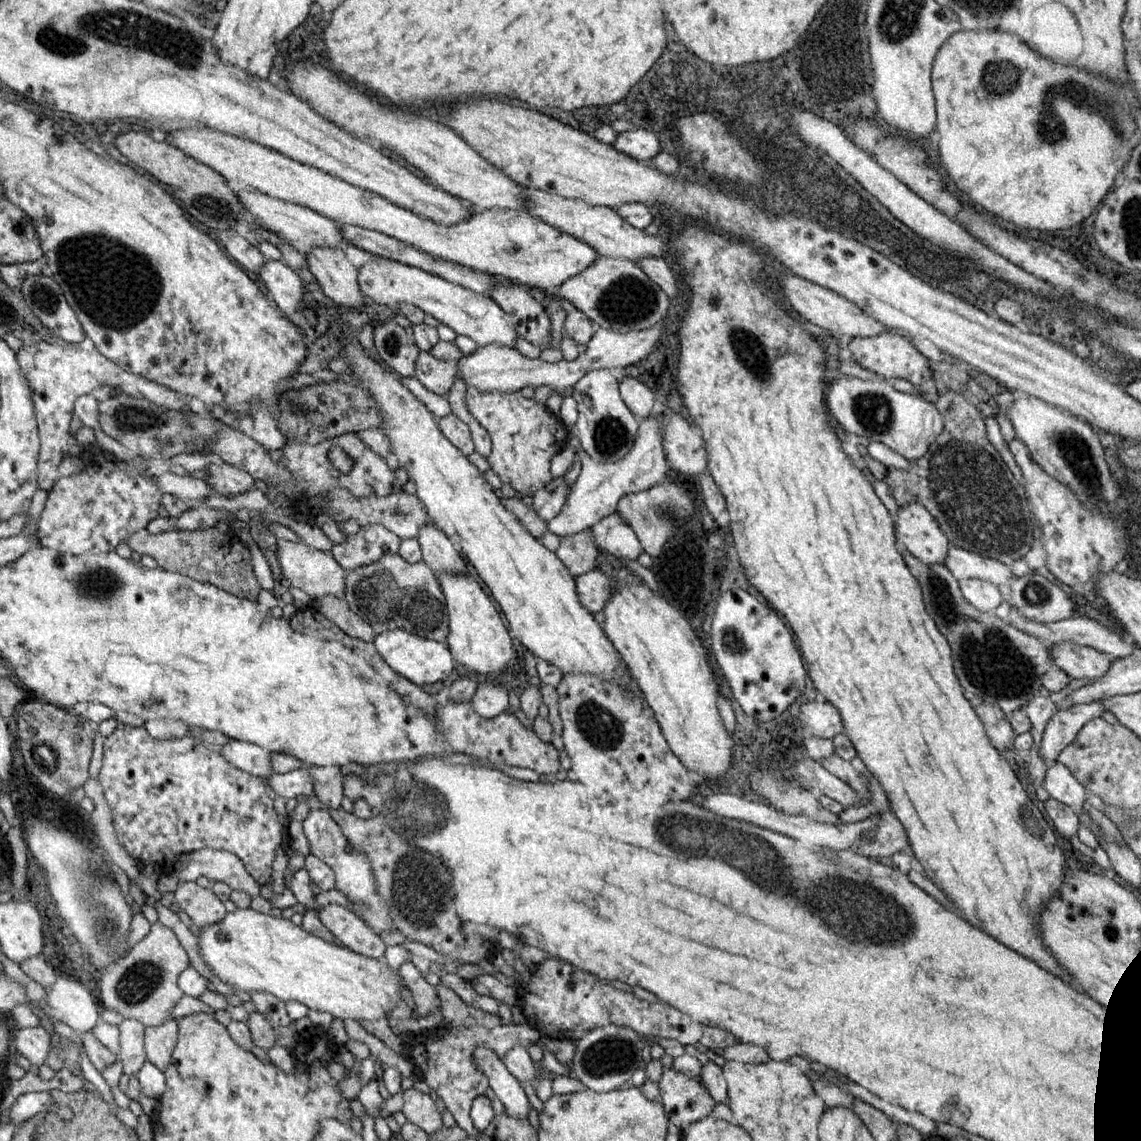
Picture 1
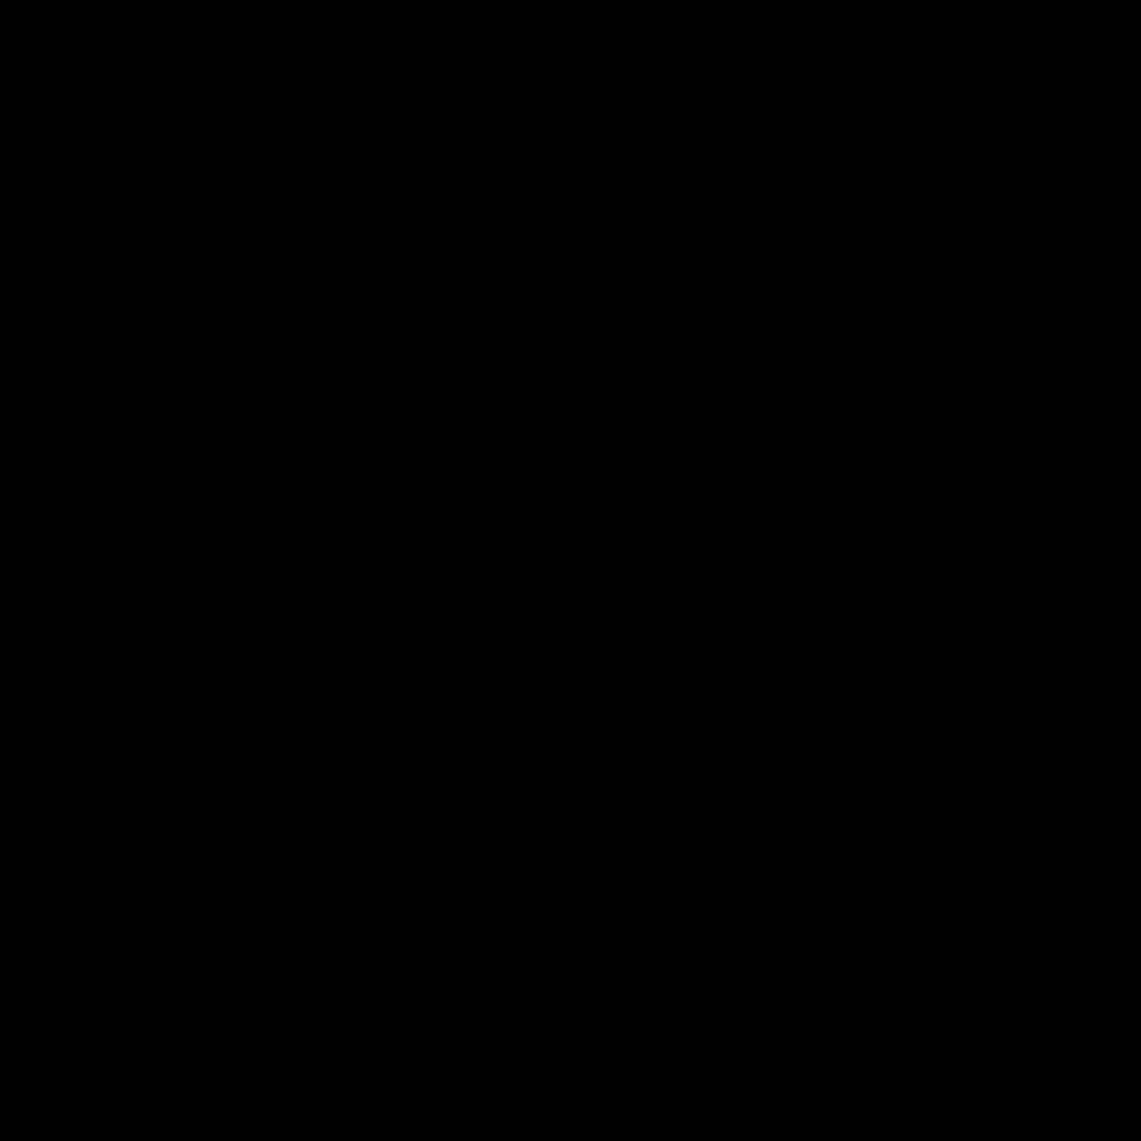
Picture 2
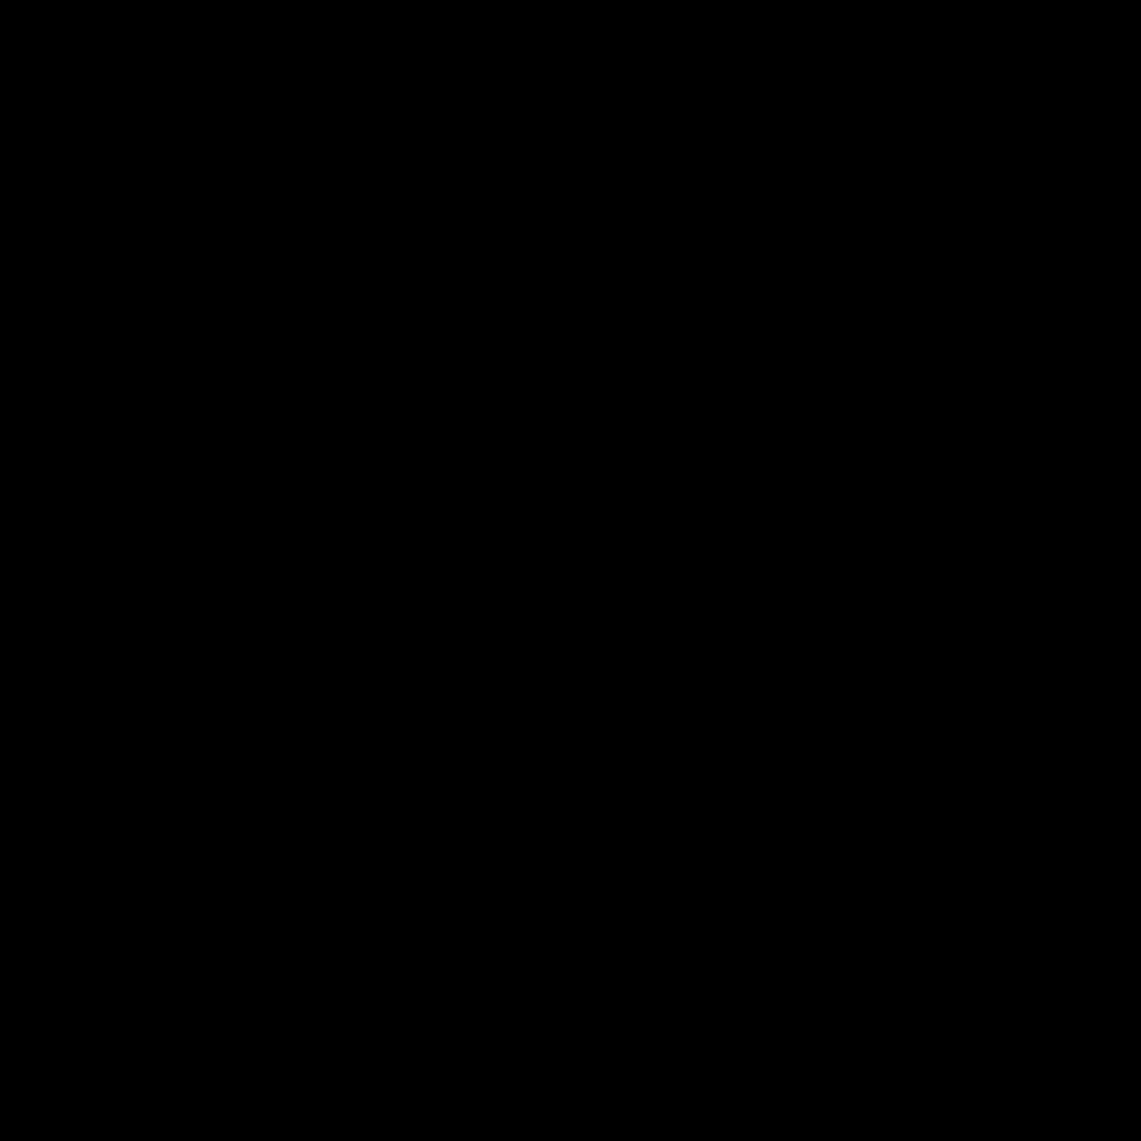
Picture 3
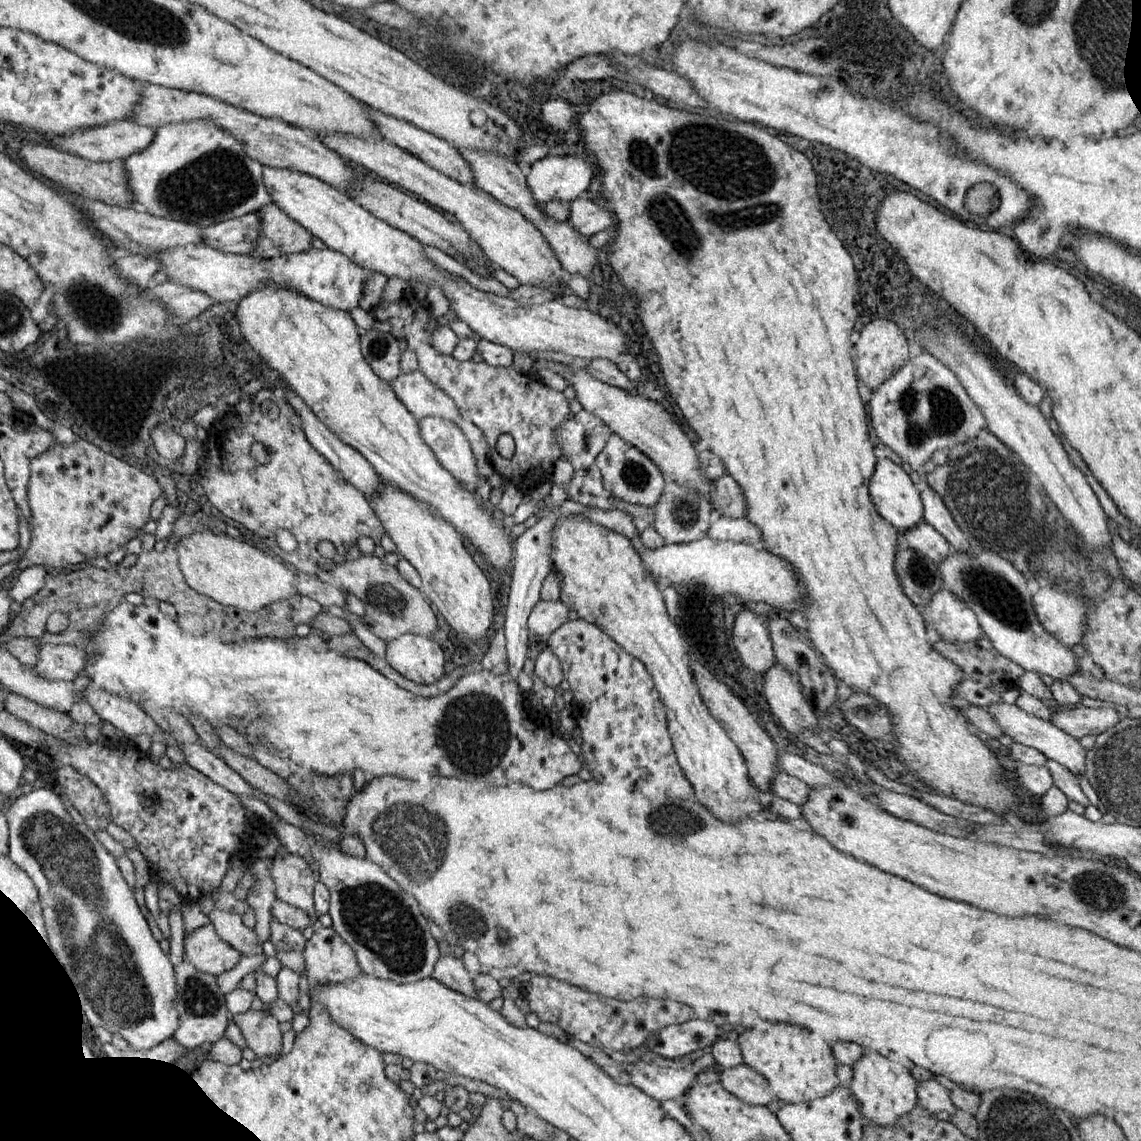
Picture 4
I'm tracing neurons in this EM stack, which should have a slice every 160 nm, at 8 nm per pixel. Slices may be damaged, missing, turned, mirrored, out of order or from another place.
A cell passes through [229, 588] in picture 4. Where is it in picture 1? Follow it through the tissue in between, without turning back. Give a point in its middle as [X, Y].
[315, 572]

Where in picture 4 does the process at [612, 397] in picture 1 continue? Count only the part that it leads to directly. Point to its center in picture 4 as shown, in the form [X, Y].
[629, 477]

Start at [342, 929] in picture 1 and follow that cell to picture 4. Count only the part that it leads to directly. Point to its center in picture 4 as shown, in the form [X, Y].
[327, 959]

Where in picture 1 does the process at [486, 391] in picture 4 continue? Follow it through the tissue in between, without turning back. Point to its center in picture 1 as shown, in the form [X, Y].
[524, 436]

